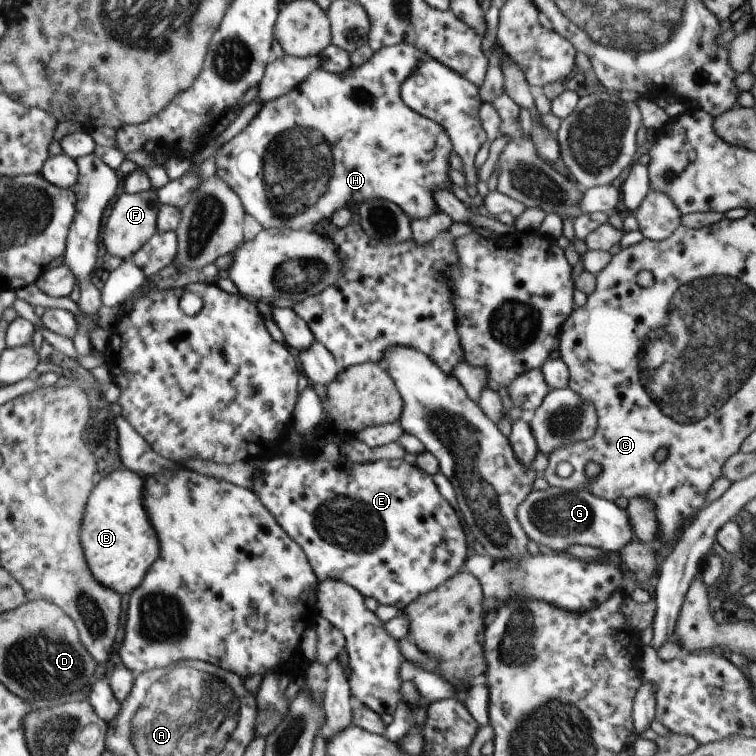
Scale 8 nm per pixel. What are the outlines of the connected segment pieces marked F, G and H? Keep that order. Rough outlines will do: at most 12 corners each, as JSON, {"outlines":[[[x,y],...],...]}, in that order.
{"outlines":[[[153,188],[125,192],[110,208],[102,242],[120,260],[156,232]],[[549,486],[518,506],[530,540],[620,552],[627,510],[586,488]],[[427,57],[313,70],[217,150],[264,229],[312,232],[450,191],[446,130],[408,108]]]}

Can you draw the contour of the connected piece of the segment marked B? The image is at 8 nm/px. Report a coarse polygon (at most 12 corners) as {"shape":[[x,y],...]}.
{"shape":[[103,476],[86,508],[94,580],[122,596],[160,556],[143,476]]}

